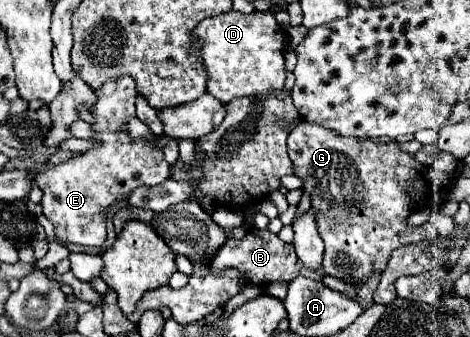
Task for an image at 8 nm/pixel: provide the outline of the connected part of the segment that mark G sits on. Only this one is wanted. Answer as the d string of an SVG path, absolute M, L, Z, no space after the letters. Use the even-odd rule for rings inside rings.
M300 120L298 126L288 134L288 156L294 166L294 176L302 180L302 190L310 196L316 228L326 246L326 276L334 276L350 284L364 284L374 272L382 272L386 268L392 250L438 236L436 226L430 222L422 226L408 226L408 216L428 204L430 208L442 206L452 188L454 176L440 172L434 166L420 164L412 154L400 150L398 142L376 144L368 138L346 138L338 132L322 128L320 124Z

